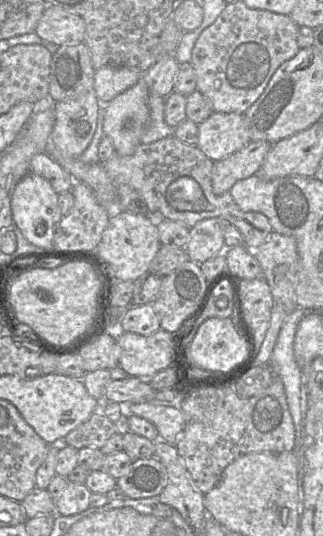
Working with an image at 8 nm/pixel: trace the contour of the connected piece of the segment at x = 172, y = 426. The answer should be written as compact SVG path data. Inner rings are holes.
M149 402L121 405L121 415L136 415L150 421L156 427L159 439L175 445L178 435L186 426L186 415L179 407L154 405Z

